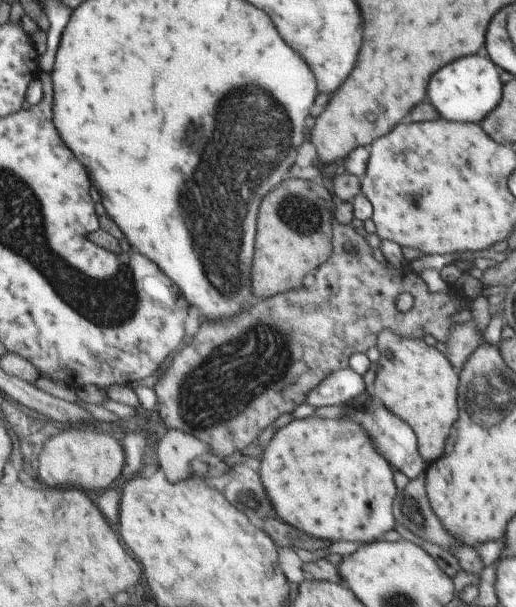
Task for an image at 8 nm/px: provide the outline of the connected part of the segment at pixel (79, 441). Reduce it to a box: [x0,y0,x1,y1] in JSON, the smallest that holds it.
[39,425,125,493]

